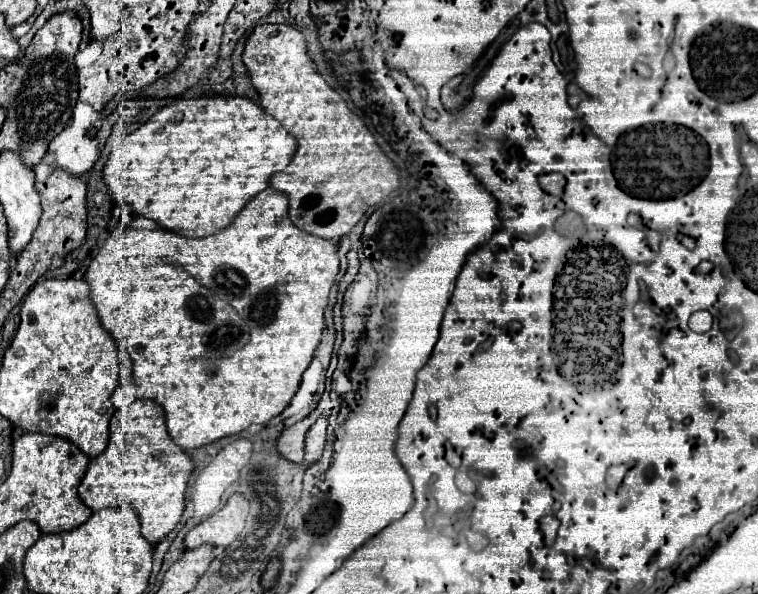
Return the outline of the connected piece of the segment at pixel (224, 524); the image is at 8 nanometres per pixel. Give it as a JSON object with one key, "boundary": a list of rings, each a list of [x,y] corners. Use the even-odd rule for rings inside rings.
{"boundary":[[[234,493],[222,511],[218,511],[216,515],[208,517],[206,521],[188,531],[184,539],[186,547],[196,549],[204,543],[210,543],[214,547],[218,545],[228,547],[244,531],[248,511],[250,511],[250,501],[242,493]]]}

